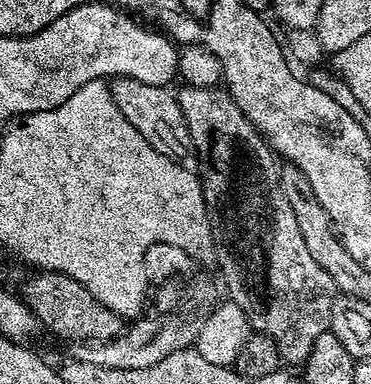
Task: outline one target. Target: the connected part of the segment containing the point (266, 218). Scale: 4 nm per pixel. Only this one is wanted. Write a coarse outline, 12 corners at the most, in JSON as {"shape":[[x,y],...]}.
{"shape":[[188,86],[216,138],[247,305],[303,363],[338,310],[277,155],[227,89]]}

